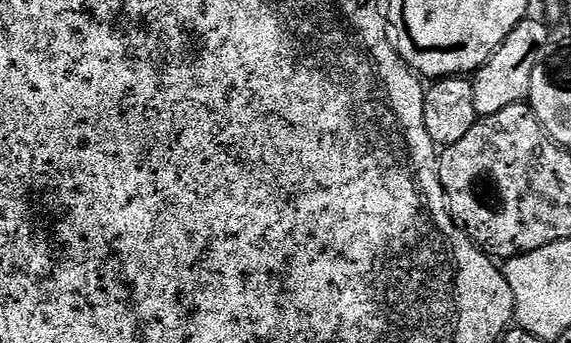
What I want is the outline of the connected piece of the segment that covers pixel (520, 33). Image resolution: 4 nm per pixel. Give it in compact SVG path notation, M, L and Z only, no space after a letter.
M527 17L504 37L504 41L492 53L492 57L473 72L472 82L474 88L474 100L476 101L476 113L479 117L485 117L492 113L500 113L500 109L508 109L508 105L516 105L523 102L529 96L530 86L532 85L532 72L536 65L551 50L550 31L541 18Z

